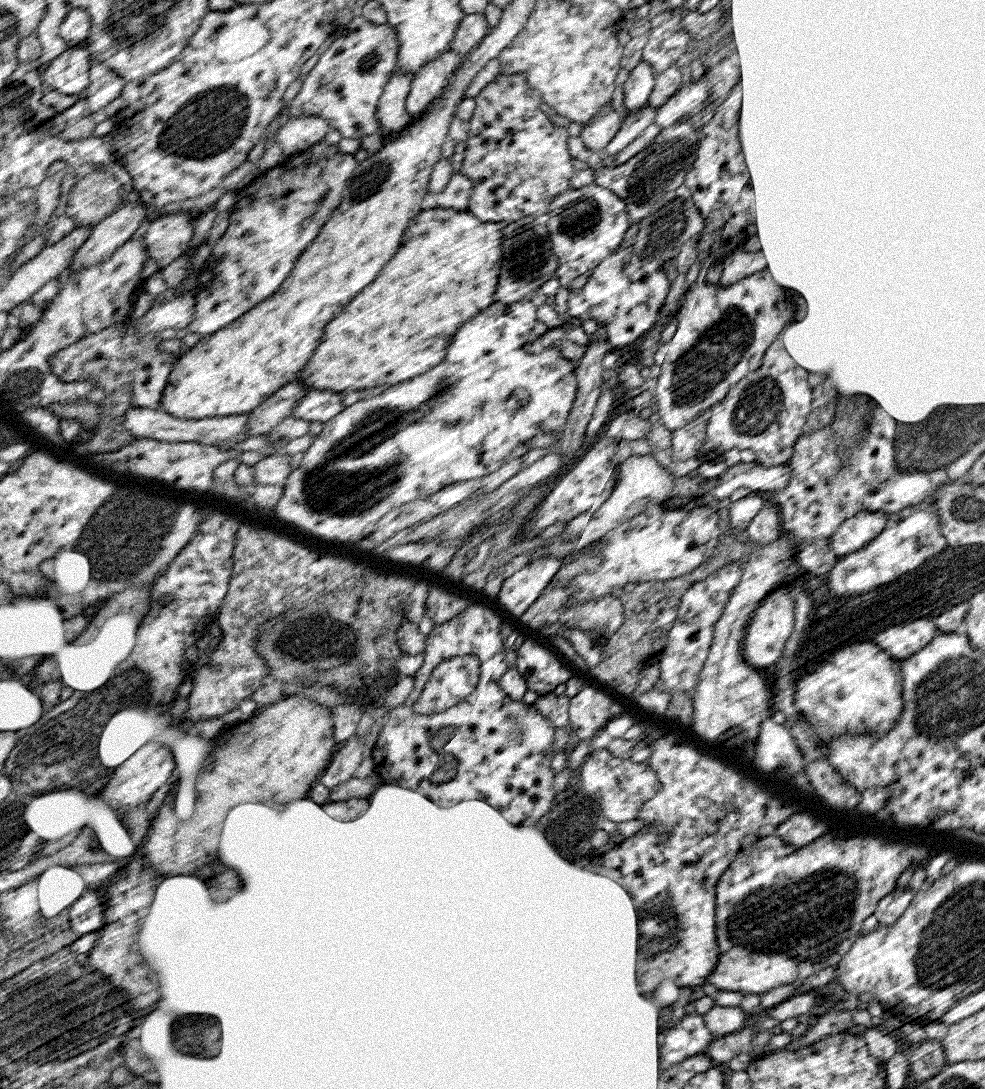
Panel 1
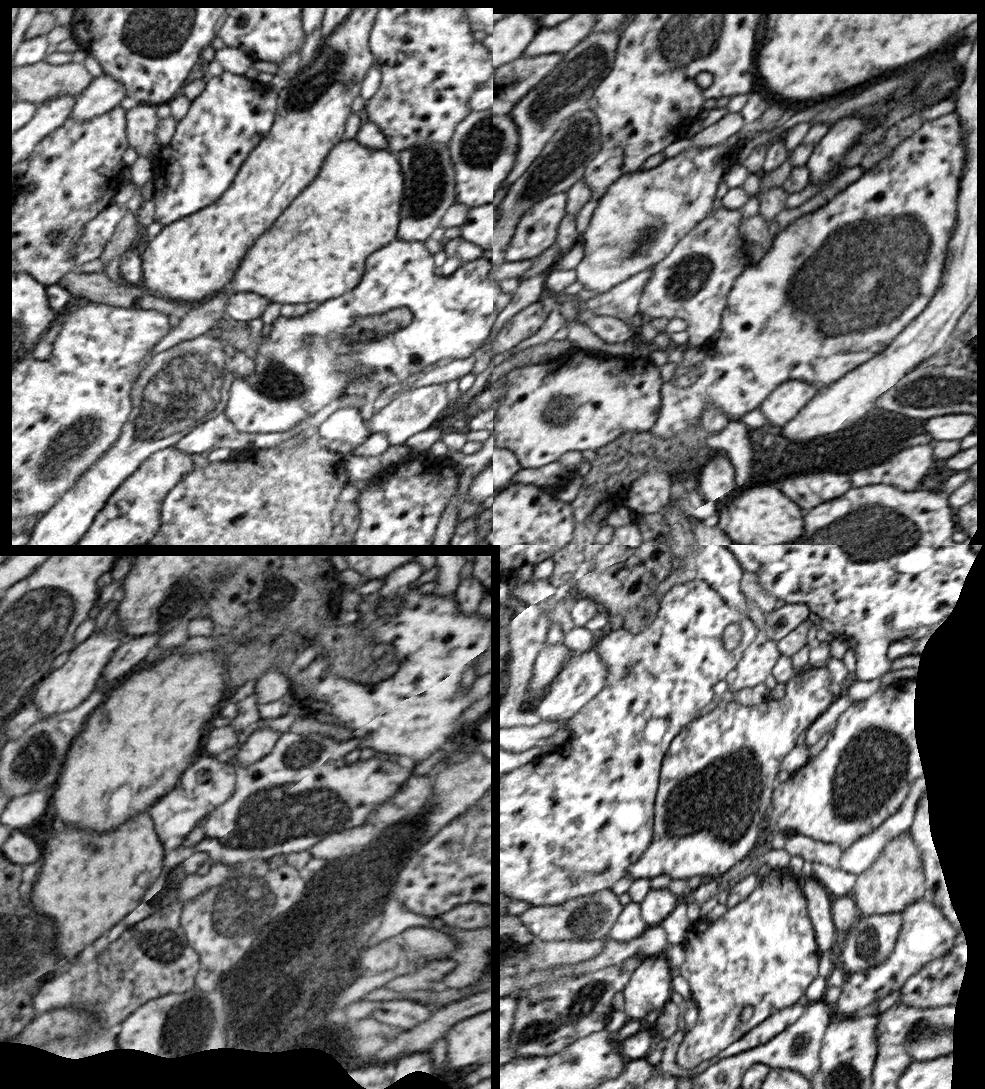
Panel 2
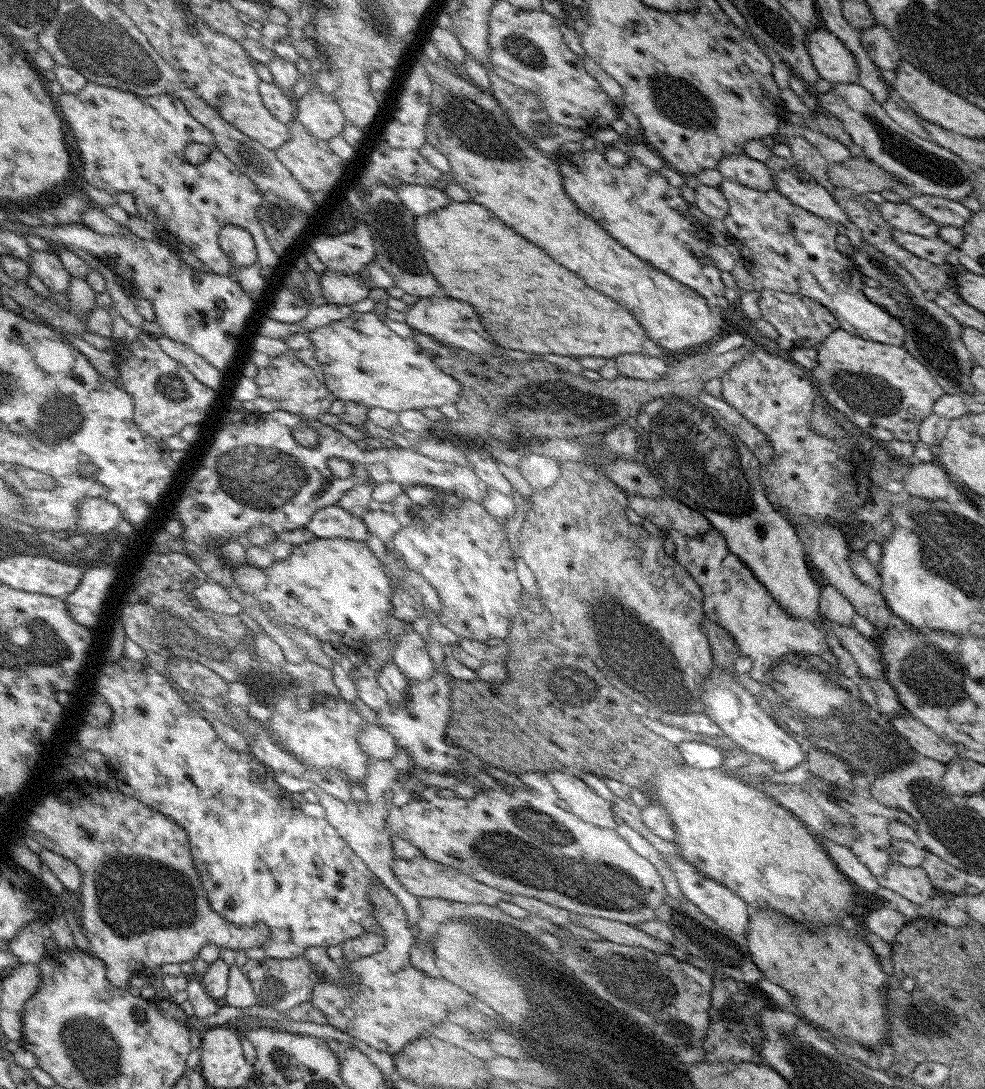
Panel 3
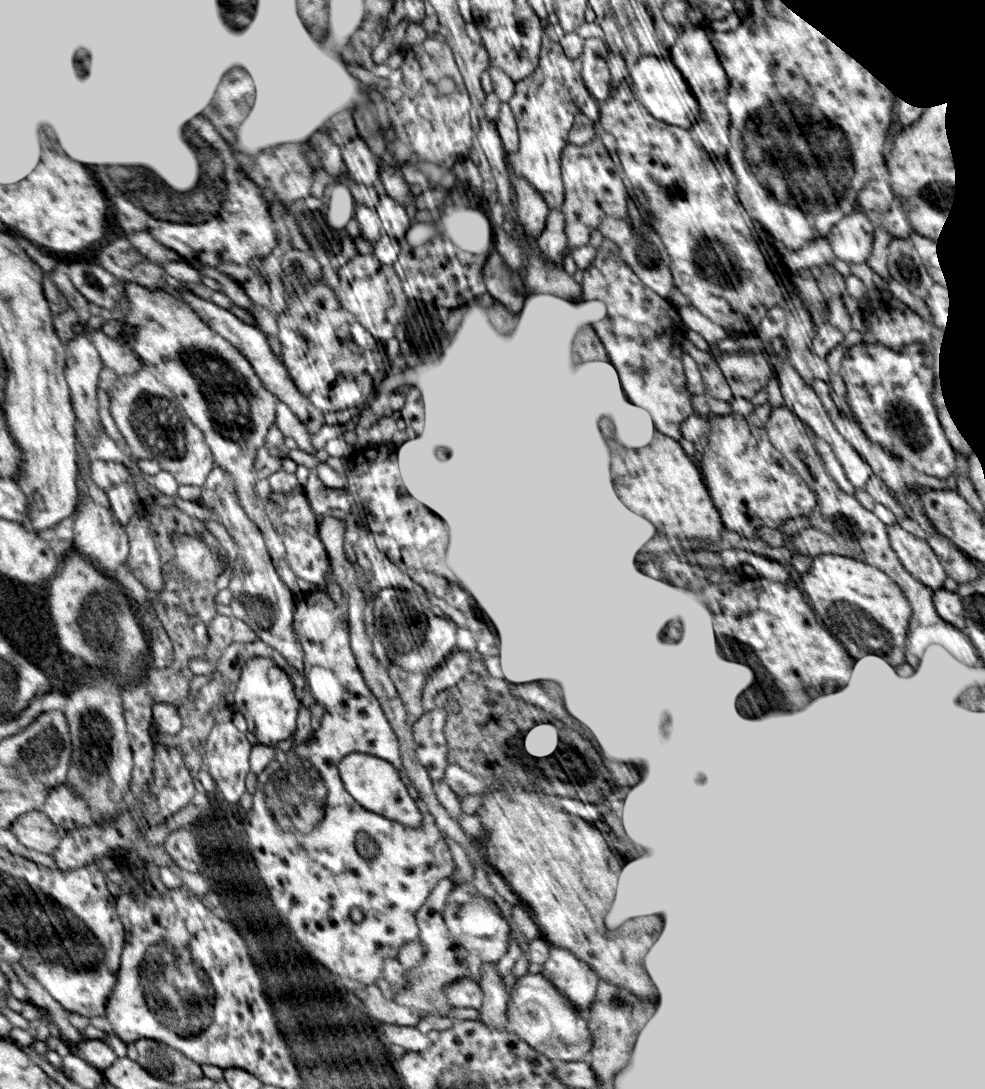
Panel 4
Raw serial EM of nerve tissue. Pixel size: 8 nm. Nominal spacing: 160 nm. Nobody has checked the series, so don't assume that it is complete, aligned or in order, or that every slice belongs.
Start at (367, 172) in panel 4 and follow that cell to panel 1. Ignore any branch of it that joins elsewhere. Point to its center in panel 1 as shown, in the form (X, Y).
(637, 89)

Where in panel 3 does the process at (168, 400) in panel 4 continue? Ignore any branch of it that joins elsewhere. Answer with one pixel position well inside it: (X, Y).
(169, 400)

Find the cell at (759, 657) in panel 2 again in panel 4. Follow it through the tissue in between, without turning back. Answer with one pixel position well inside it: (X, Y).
(36, 831)

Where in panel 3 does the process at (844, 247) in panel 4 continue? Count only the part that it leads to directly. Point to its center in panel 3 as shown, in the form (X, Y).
(834, 63)

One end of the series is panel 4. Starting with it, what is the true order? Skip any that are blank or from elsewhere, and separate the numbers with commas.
4, 1, 2, 3

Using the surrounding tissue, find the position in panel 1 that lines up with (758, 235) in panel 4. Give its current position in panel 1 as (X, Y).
(165, 95)

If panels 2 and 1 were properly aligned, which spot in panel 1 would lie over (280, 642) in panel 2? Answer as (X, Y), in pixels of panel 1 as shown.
(364, 716)

